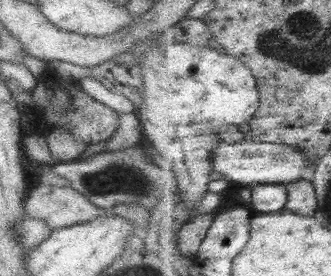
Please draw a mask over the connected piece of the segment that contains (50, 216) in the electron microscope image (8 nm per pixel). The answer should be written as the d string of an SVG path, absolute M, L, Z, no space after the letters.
M44 180L39 182L35 188L29 190L25 200L23 216L45 221L45 224L53 230L66 226L73 226L85 221L93 220L107 210L91 205L79 192L68 186L53 186Z

